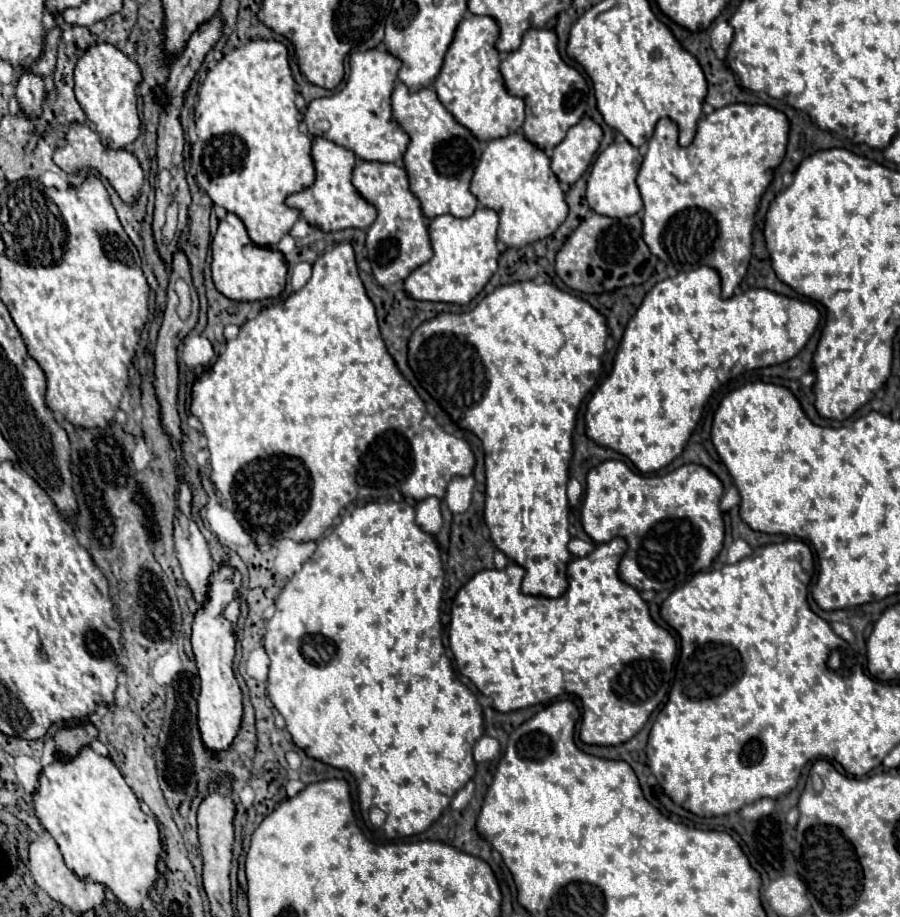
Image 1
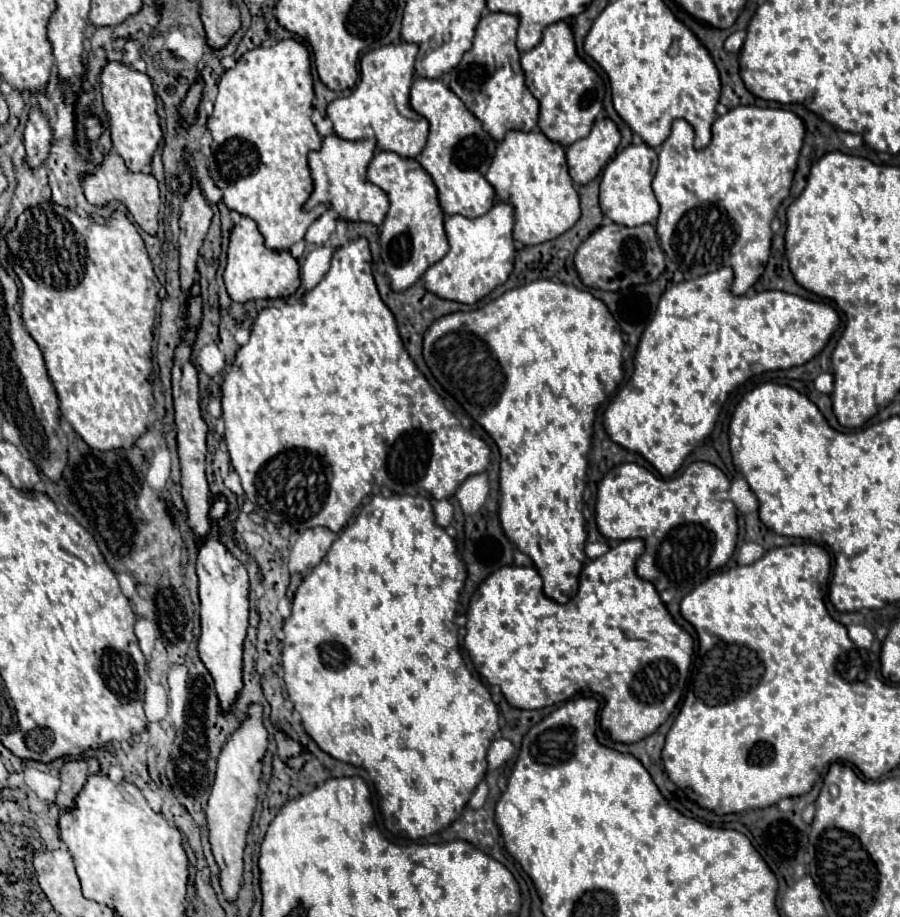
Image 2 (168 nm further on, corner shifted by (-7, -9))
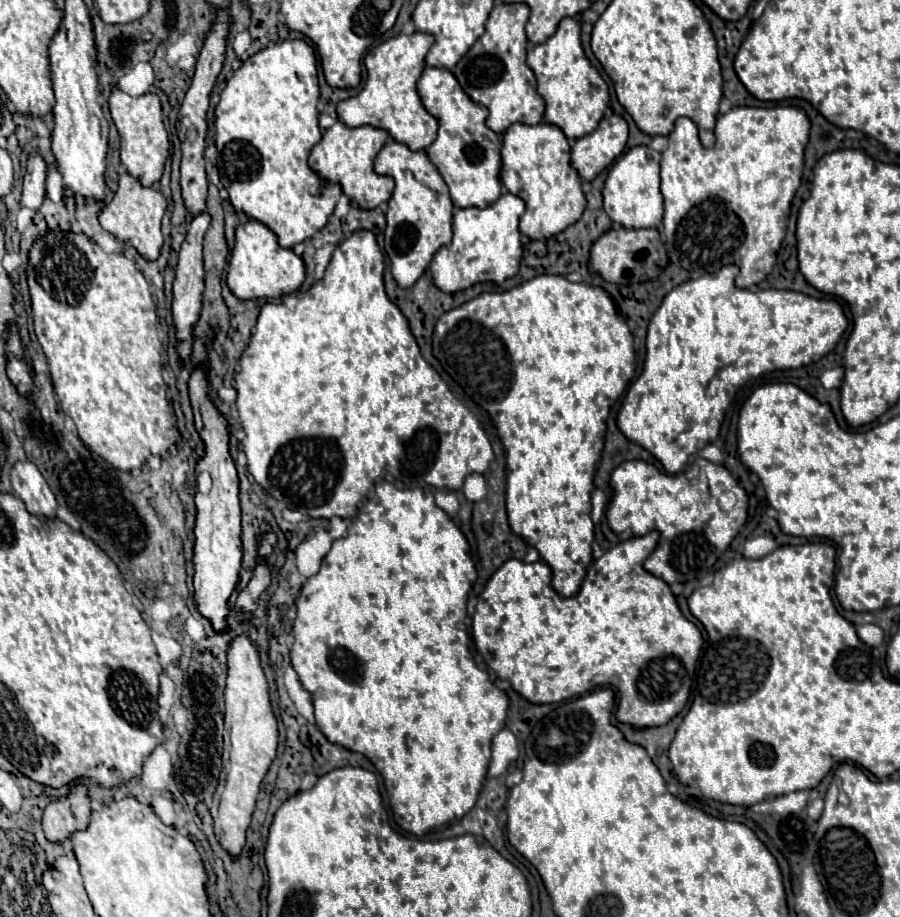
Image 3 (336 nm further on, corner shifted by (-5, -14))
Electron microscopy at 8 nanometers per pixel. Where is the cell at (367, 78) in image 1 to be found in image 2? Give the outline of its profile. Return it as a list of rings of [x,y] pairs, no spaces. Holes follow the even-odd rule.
[[[400,42],[382,46],[362,56],[358,86],[352,90],[352,94],[330,102],[326,108],[326,116],[332,120],[332,128],[338,138],[350,142],[374,138],[378,150],[394,152],[402,158],[416,158],[422,152],[426,144],[428,122],[410,110],[408,104],[416,54],[416,44]]]

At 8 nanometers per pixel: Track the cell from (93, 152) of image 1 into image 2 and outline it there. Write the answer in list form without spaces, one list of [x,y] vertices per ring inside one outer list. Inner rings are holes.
[[[110,152],[104,156],[102,164],[94,170],[94,174],[80,174],[80,184],[84,188],[86,200],[94,206],[98,204],[106,204],[110,200],[118,200],[122,202],[128,212],[134,216],[134,220],[140,224],[140,228],[148,234],[156,234],[158,230],[158,208],[160,208],[160,190],[158,190],[158,182],[152,174],[144,174],[144,172],[130,172],[124,164],[124,160],[116,154]]]

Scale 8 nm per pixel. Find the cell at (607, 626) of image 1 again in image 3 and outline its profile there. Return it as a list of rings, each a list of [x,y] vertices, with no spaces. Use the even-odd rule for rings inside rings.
[[[650,531],[608,549],[588,567],[584,583],[574,597],[560,597],[550,587],[552,571],[544,561],[524,563],[508,559],[486,583],[484,599],[480,593],[474,613],[472,637],[484,663],[500,679],[508,679],[514,691],[530,703],[558,703],[608,685],[620,693],[618,721],[634,727],[666,725],[684,709],[690,697],[704,639],[700,629],[682,615],[670,585],[644,569],[644,561],[654,551],[658,537],[658,531]]]

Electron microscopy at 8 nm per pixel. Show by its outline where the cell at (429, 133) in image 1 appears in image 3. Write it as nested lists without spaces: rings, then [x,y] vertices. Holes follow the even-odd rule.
[[[426,67],[420,81],[418,93],[428,113],[438,117],[440,129],[436,141],[426,149],[430,161],[444,177],[452,203],[456,207],[488,207],[502,195],[500,181],[500,137],[486,125],[488,111],[484,105],[472,101],[456,77],[442,67]]]

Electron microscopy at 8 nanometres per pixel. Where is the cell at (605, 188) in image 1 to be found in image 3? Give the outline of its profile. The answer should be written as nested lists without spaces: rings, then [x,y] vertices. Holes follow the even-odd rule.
[[[638,145],[628,149],[624,155],[616,159],[612,169],[608,171],[604,183],[604,211],[608,217],[626,229],[644,229],[644,227],[660,227],[664,205],[662,205],[662,191],[660,191],[660,153]]]

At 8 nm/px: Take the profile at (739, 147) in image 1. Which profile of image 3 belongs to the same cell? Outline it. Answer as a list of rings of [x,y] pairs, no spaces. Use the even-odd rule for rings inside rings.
[[[778,105],[778,107],[732,107],[728,113],[718,117],[716,123],[716,143],[714,147],[706,149],[700,139],[698,139],[698,127],[692,119],[688,117],[678,117],[676,119],[676,127],[674,131],[668,135],[670,137],[670,145],[668,149],[662,153],[662,195],[664,195],[664,237],[666,237],[666,249],[670,255],[672,263],[678,263],[680,267],[684,267],[686,271],[694,273],[694,271],[702,271],[702,273],[714,273],[720,267],[734,263],[740,267],[740,273],[736,277],[738,287],[748,289],[760,281],[764,281],[764,277],[772,271],[776,257],[778,257],[778,249],[782,245],[782,239],[786,235],[786,219],[788,219],[788,209],[792,203],[792,197],[796,193],[796,189],[800,187],[800,179],[802,179],[802,169],[804,169],[804,147],[808,143],[808,133],[810,133],[810,121],[806,117],[806,113],[798,107],[792,105]]]

